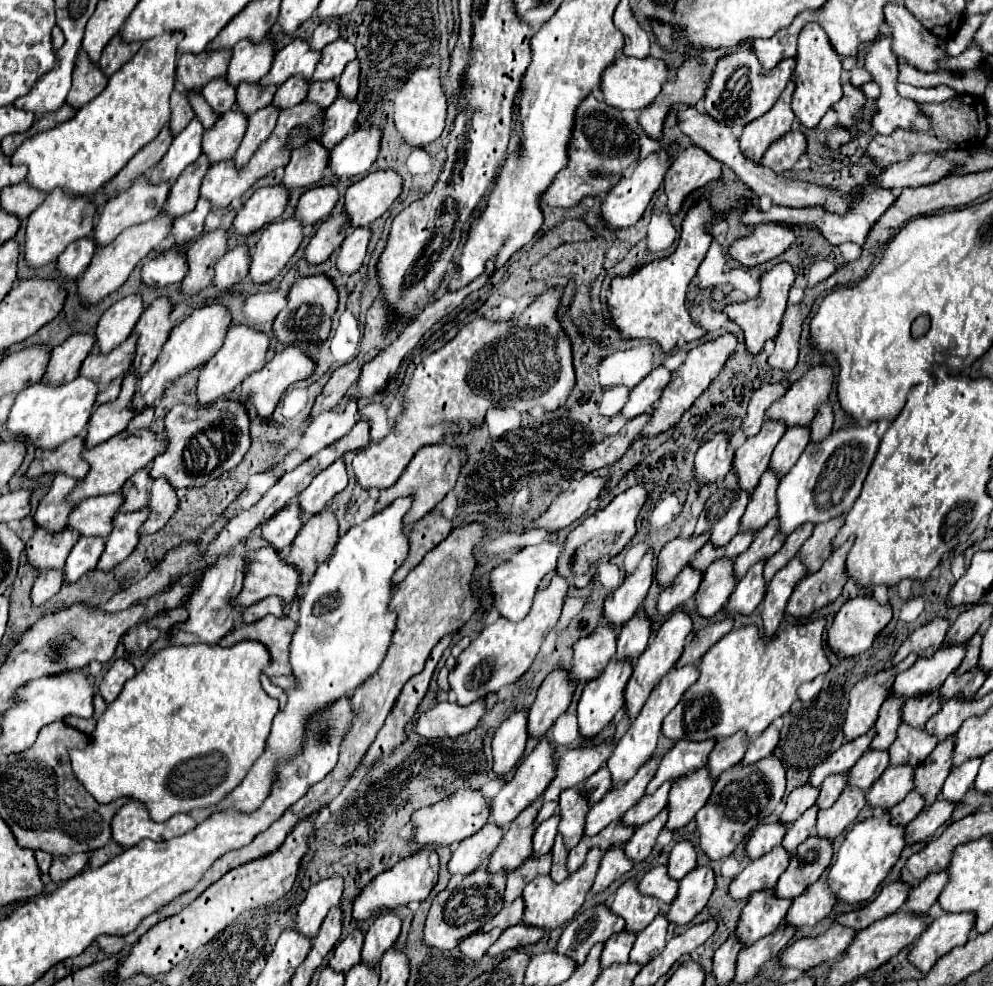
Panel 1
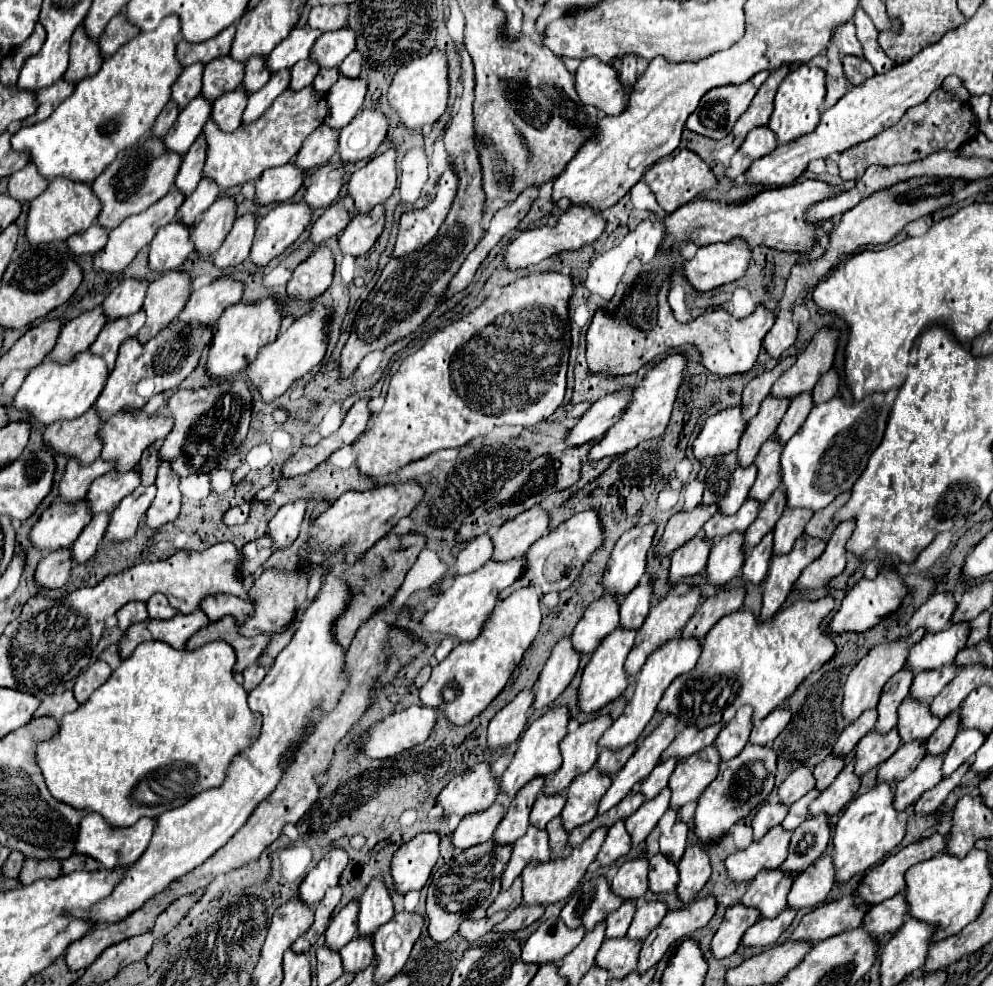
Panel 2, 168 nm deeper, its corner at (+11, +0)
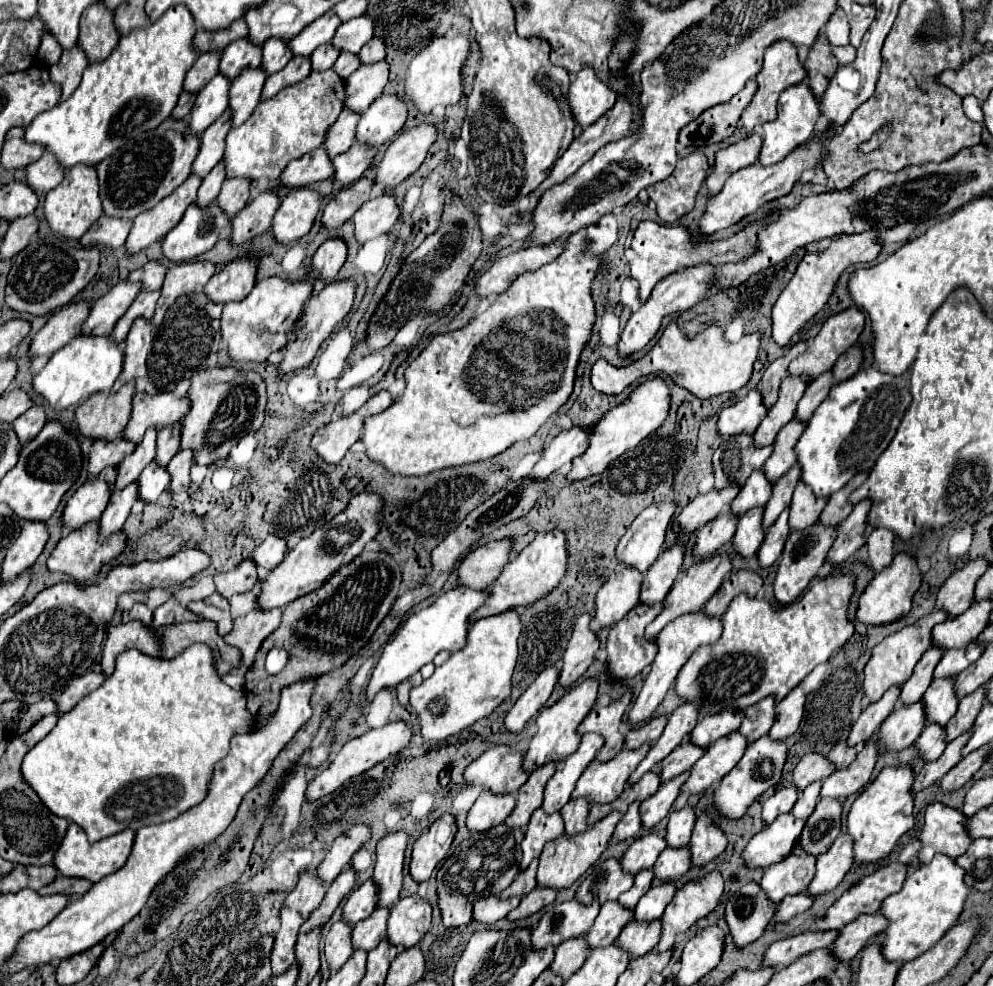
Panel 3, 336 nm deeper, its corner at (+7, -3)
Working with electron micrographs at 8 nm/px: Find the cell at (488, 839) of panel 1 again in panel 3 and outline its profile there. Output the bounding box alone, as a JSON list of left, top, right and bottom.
[467,791,515,833]

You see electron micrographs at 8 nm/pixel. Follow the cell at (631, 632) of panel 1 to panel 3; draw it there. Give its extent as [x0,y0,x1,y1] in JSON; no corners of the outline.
[639,545,683,605]

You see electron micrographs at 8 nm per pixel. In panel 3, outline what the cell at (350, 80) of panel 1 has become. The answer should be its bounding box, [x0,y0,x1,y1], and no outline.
[359,39,385,65]

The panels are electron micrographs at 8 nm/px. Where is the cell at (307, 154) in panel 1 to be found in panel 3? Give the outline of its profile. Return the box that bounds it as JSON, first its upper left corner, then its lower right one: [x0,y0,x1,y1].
[323,107,361,159]

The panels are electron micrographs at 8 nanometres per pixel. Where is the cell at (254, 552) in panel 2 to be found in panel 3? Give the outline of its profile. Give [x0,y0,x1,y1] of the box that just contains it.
[215,559,257,599]

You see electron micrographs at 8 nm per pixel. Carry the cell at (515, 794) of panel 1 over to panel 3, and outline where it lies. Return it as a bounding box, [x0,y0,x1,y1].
[523,679,599,773]

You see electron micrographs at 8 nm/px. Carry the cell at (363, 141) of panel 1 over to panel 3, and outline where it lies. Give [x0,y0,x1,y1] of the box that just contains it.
[355,95,407,147]

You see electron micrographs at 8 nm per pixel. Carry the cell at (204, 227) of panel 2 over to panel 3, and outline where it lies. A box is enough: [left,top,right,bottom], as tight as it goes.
[217,179,249,219]

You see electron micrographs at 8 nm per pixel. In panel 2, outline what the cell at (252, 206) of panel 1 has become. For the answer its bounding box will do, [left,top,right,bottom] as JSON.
[257,162,305,204]

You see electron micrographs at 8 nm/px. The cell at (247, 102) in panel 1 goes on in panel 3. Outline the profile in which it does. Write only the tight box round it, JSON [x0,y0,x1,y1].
[261,39,291,75]

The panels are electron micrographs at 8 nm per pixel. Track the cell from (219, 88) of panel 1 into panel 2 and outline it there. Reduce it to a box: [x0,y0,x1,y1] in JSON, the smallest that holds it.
[203,54,245,102]

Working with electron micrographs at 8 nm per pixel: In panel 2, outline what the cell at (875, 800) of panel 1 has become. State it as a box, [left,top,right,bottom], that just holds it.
[877,740,925,784]

